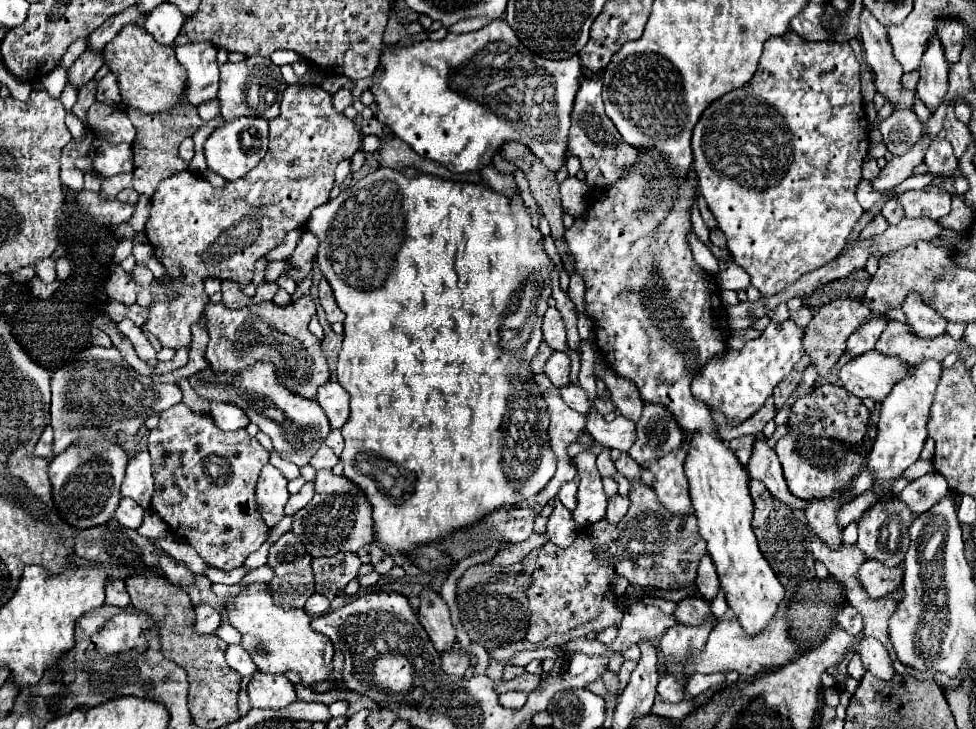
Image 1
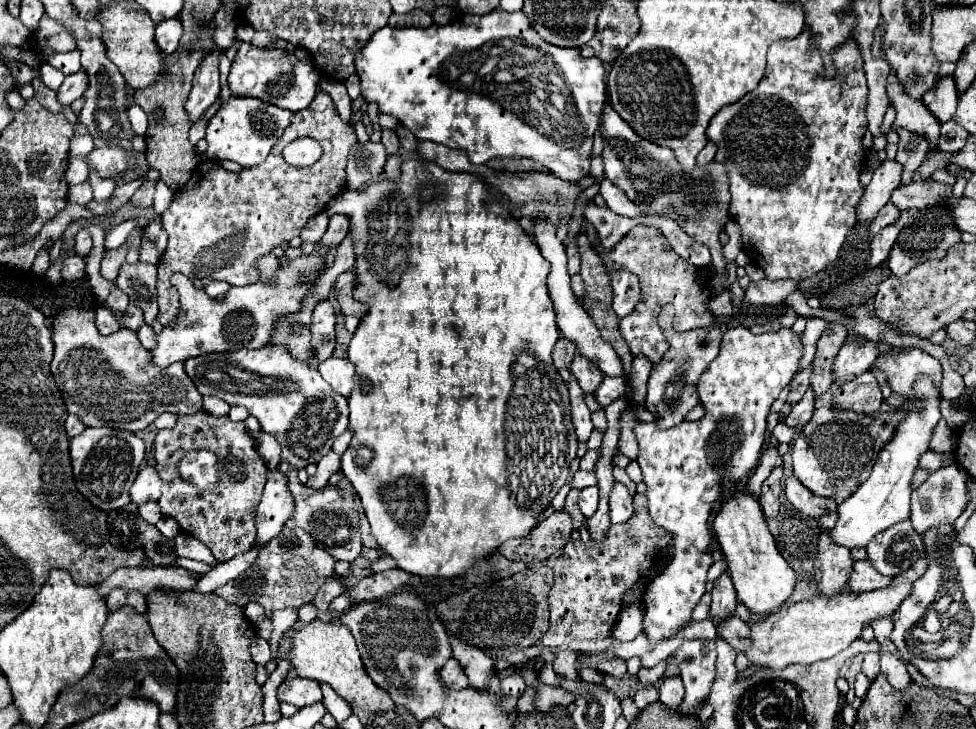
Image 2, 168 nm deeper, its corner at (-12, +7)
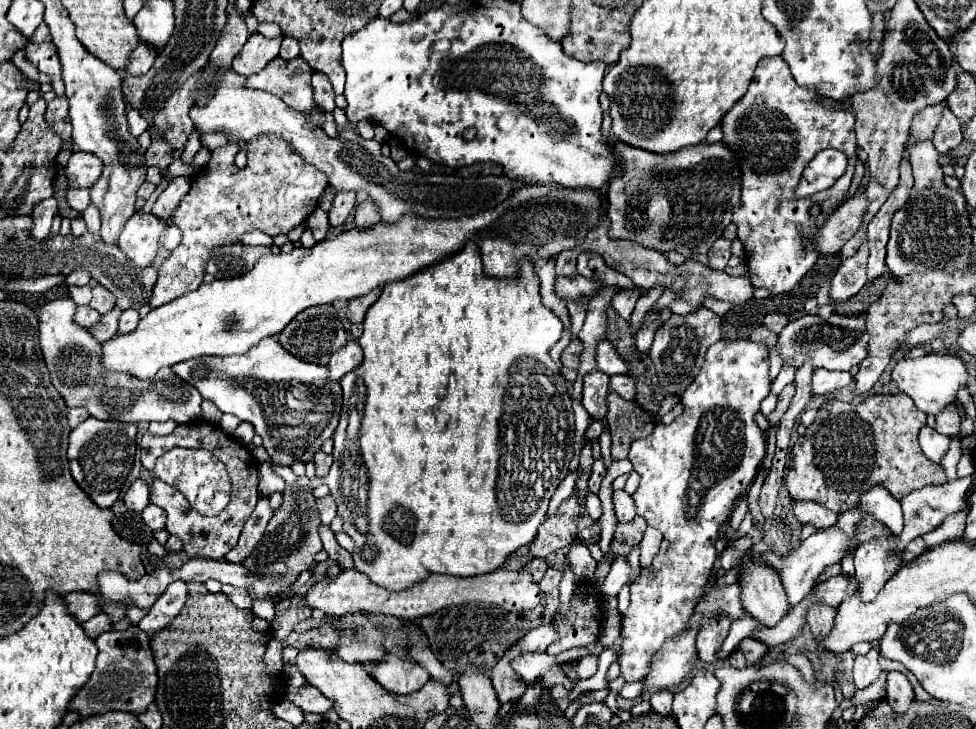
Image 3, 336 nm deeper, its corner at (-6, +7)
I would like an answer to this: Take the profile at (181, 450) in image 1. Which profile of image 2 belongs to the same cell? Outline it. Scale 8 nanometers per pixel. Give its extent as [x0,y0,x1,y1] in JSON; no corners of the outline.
[154,412,268,562]

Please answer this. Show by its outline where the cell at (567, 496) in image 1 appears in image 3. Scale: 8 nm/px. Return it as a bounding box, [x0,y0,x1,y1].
[584,492,602,520]

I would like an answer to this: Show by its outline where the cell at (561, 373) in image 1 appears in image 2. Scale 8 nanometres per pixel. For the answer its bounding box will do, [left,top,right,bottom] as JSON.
[570,356,604,394]

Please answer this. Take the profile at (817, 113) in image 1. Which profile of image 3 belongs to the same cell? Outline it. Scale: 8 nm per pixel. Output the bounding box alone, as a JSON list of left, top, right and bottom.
[720,56,856,294]

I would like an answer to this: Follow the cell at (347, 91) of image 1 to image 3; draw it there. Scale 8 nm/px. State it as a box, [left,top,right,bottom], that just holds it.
[312,72,336,112]

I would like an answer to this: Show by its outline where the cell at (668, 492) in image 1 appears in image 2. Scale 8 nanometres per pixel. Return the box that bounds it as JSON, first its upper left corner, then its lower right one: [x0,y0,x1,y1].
[636,328,800,648]

